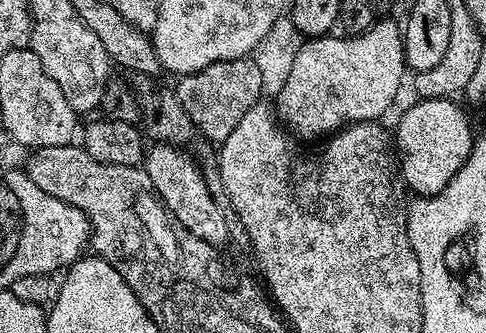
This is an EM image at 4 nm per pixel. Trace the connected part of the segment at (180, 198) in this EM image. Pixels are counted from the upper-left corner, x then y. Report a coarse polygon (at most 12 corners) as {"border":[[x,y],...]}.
{"border":[[150,145],[143,169],[166,210],[218,248],[226,211],[188,149]]}

